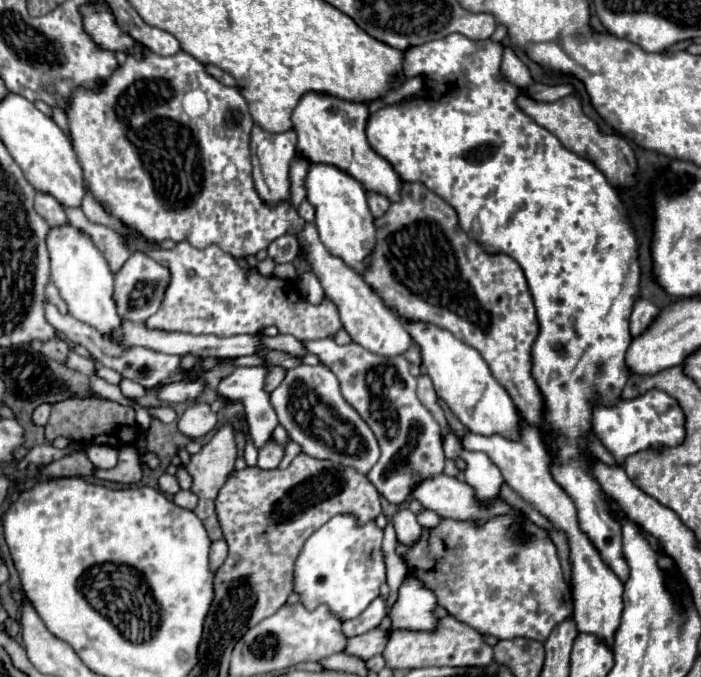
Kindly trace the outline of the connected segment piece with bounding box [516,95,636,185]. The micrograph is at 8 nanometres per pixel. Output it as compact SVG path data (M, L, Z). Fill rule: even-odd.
M518 95L516 103L532 121L536 121L540 127L548 129L552 135L556 135L558 141L566 149L570 149L570 151L586 157L588 161L592 161L606 175L606 179L612 181L612 185L634 185L636 183L636 179L634 179L636 157L634 157L630 143L620 135L602 135L598 131L596 123L584 115L580 101L574 95L562 97L554 103L538 103L538 101L534 101L526 95Z

